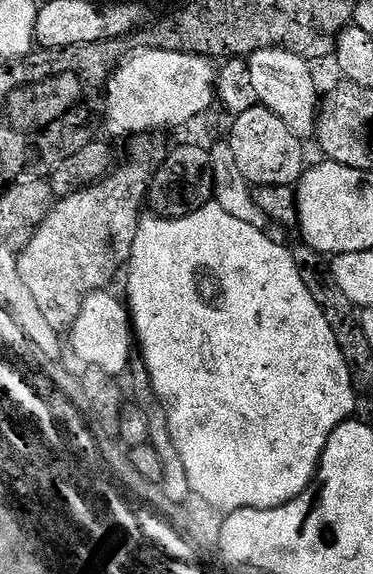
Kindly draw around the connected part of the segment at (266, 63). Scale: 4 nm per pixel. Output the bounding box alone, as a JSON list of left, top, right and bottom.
[248,47,319,141]

